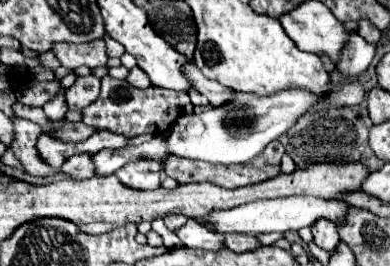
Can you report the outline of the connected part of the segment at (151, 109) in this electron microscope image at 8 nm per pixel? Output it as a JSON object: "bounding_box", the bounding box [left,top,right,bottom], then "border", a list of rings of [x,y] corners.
{"bounding_box":[81,75,189,137],"border":[[[105,75],[101,79],[101,93],[97,101],[93,101],[89,107],[83,109],[81,121],[95,129],[121,131],[123,135],[131,135],[131,137],[145,135],[145,133],[165,135],[189,102],[189,95],[185,91],[171,91],[171,89],[163,89],[155,85],[149,89],[137,89],[129,85],[125,79],[113,79]]]}

